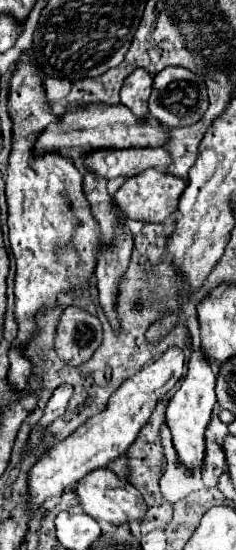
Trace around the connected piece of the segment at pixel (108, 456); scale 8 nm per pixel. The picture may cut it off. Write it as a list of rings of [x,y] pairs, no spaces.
[[[171,345],[159,359],[155,359],[143,371],[123,381],[123,385],[111,395],[107,407],[99,415],[93,415],[91,419],[87,419],[85,425],[81,425],[63,443],[51,447],[49,455],[45,459],[39,459],[31,467],[29,471],[29,493],[33,497],[31,505],[41,507],[41,503],[47,497],[61,495],[65,489],[73,487],[79,479],[83,479],[83,475],[87,475],[89,471],[107,467],[107,463],[123,455],[131,447],[131,443],[137,439],[141,427],[149,421],[159,399],[169,389],[173,389],[175,383],[181,379],[183,367],[185,367],[183,351],[177,345]]]

